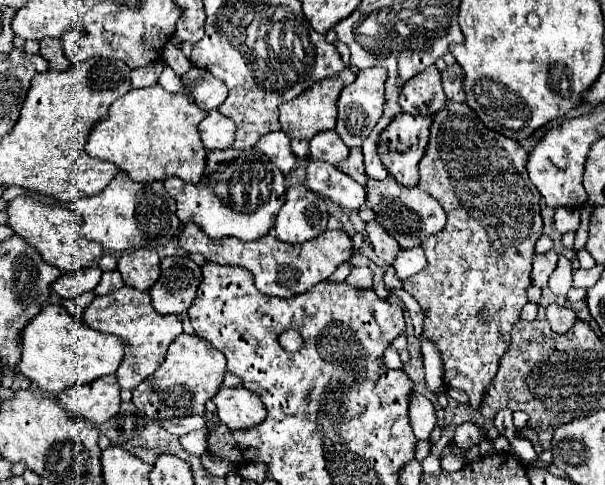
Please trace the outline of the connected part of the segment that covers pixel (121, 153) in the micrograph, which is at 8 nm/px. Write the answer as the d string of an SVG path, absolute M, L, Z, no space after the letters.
M161 84L139 90L129 90L123 98L115 100L105 118L91 128L87 138L87 154L109 160L125 170L135 182L165 180L179 176L185 182L199 182L205 168L205 146L199 138L197 126L205 112L183 94L169 94Z

